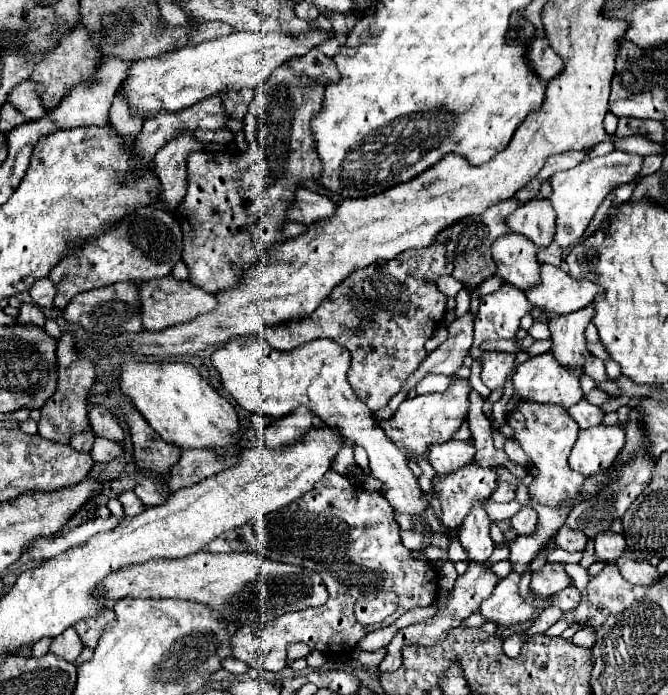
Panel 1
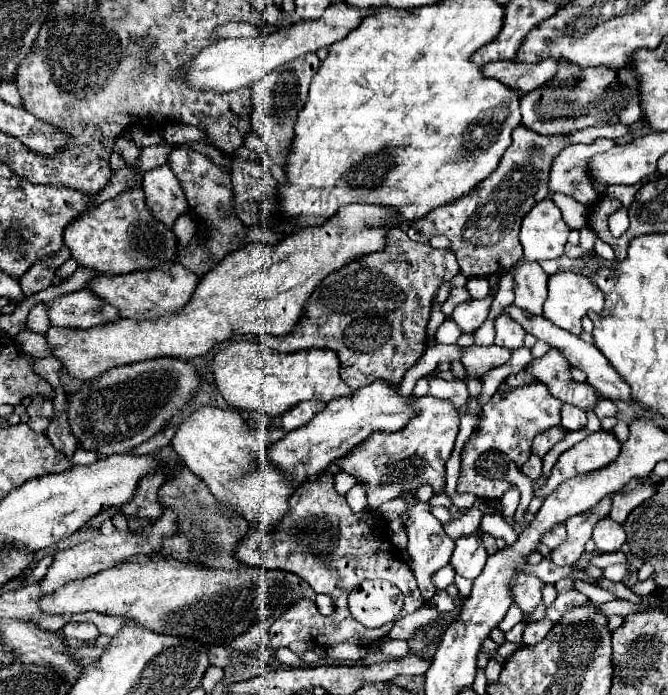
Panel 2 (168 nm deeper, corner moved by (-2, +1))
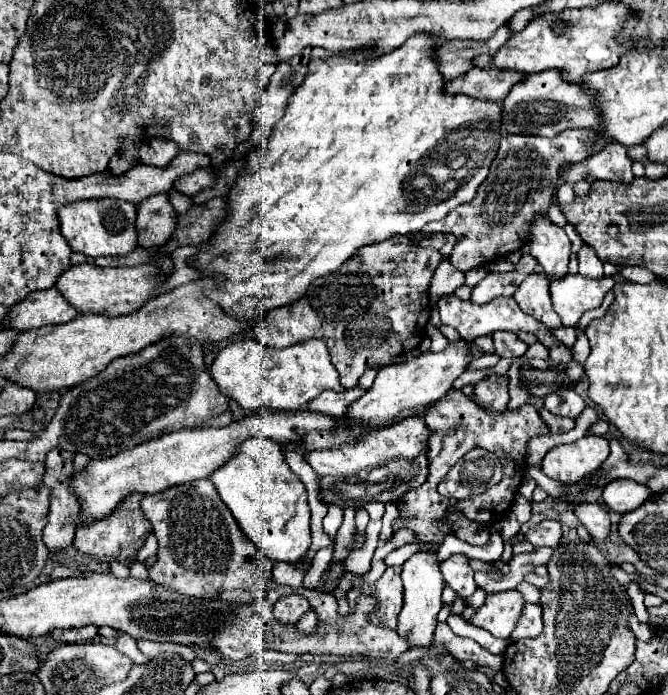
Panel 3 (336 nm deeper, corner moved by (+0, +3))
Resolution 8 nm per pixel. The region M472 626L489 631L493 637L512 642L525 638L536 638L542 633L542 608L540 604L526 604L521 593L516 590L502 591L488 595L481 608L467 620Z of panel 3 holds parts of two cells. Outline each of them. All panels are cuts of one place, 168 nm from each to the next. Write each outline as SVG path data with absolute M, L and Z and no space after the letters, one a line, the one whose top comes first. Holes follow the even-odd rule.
M516 589L491 594L467 621L474 627L489 631L495 638L507 640L515 630L525 604Z
M525 604L516 623L515 630L511 632L512 642L525 638L536 638L542 633L542 608L540 604Z

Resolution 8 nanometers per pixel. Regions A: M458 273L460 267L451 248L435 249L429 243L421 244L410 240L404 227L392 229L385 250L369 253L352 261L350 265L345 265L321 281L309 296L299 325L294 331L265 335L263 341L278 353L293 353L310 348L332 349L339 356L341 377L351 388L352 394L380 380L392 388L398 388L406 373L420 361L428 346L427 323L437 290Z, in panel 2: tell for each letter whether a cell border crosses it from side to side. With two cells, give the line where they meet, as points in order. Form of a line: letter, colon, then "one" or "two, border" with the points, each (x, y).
A: one

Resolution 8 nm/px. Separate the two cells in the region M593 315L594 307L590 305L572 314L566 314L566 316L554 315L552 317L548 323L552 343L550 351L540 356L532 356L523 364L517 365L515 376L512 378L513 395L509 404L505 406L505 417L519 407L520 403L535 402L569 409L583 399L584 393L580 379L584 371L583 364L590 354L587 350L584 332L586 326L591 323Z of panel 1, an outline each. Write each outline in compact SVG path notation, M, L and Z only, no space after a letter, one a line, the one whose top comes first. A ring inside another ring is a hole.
M593 305L582 310L566 314L566 316L552 317L548 326L550 330L550 353L555 361L566 369L583 367L590 352L587 350L585 329L591 323L594 315Z
M547 351L540 356L532 356L523 364L517 365L515 376L512 378L513 395L509 404L505 406L504 415L509 414L519 407L520 403L535 402L539 404L557 405L569 409L576 402L583 399L583 391L580 383L583 367L578 369L566 369L555 361L555 357Z

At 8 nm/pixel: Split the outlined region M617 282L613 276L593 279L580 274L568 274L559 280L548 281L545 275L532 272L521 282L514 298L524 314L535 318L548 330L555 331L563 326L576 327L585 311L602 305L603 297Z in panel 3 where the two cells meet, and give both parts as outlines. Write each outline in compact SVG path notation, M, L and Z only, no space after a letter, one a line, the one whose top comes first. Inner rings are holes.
M531 273L521 282L514 294L515 301L524 314L535 318L548 330L555 331L563 327L559 315L552 307L550 281L545 275Z
M568 274L559 280L551 280L552 307L562 325L576 327L585 311L602 305L603 297L617 282L613 276L593 279L580 274Z

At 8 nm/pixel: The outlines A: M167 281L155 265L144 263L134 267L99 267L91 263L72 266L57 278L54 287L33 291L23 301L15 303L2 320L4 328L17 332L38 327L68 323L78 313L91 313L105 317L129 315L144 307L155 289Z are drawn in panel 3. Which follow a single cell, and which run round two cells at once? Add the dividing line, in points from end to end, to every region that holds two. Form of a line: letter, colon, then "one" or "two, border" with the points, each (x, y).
A: two, border (54, 285), (59, 293), (78, 312)

